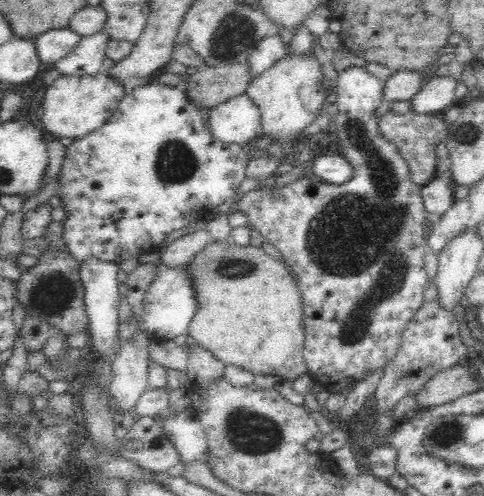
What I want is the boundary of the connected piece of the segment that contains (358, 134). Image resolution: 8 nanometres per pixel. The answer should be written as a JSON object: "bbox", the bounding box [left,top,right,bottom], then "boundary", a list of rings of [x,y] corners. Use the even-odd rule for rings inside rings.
{"bbox":[215,66,429,387],"boundary":[[[348,66],[343,70],[338,71],[336,80],[334,81],[334,87],[336,91],[336,101],[339,109],[339,113],[337,117],[335,118],[336,123],[336,139],[339,139],[340,144],[342,145],[342,148],[344,148],[344,155],[343,157],[346,158],[350,162],[350,165],[352,165],[352,177],[348,179],[348,181],[341,183],[341,184],[333,184],[333,183],[326,183],[321,177],[318,177],[318,175],[312,173],[312,170],[308,170],[302,177],[299,177],[297,180],[294,180],[293,182],[290,182],[287,185],[284,185],[284,187],[280,187],[279,189],[276,189],[274,191],[270,189],[255,189],[251,190],[250,192],[246,193],[244,197],[242,197],[239,200],[236,200],[234,196],[232,196],[229,200],[226,200],[224,203],[222,203],[221,206],[218,206],[215,211],[217,211],[219,214],[222,213],[228,213],[230,209],[235,209],[237,212],[241,212],[247,216],[249,219],[249,223],[260,233],[265,237],[265,241],[267,243],[271,243],[280,253],[282,253],[282,257],[284,257],[285,261],[291,266],[292,269],[294,269],[294,273],[298,275],[298,279],[300,279],[299,282],[299,290],[301,291],[301,296],[303,300],[303,315],[305,319],[305,343],[304,343],[304,360],[306,361],[306,365],[308,365],[308,374],[309,376],[315,381],[319,382],[320,384],[326,386],[326,387],[332,387],[335,384],[338,384],[341,379],[347,379],[347,378],[354,378],[354,382],[357,382],[356,377],[360,374],[366,374],[366,376],[363,379],[367,379],[367,377],[374,374],[377,370],[383,370],[383,373],[386,371],[386,367],[388,367],[388,364],[390,362],[394,361],[396,355],[398,355],[401,347],[402,347],[402,334],[405,332],[406,326],[409,324],[409,321],[413,319],[415,316],[415,313],[418,311],[418,309],[421,308],[421,305],[423,304],[422,297],[424,297],[424,289],[426,289],[426,284],[428,283],[428,279],[426,277],[426,271],[424,270],[424,245],[425,245],[425,239],[426,239],[426,232],[428,228],[429,218],[428,213],[425,210],[423,199],[420,193],[420,186],[416,185],[410,177],[410,170],[408,169],[408,164],[406,164],[406,160],[400,156],[400,153],[395,149],[394,144],[390,144],[390,141],[386,140],[380,132],[378,132],[378,119],[379,117],[376,117],[374,114],[374,111],[380,107],[381,103],[384,102],[383,97],[383,87],[384,83],[382,83],[382,80],[374,77],[373,75],[370,75],[364,67],[356,67],[356,66]]]}

